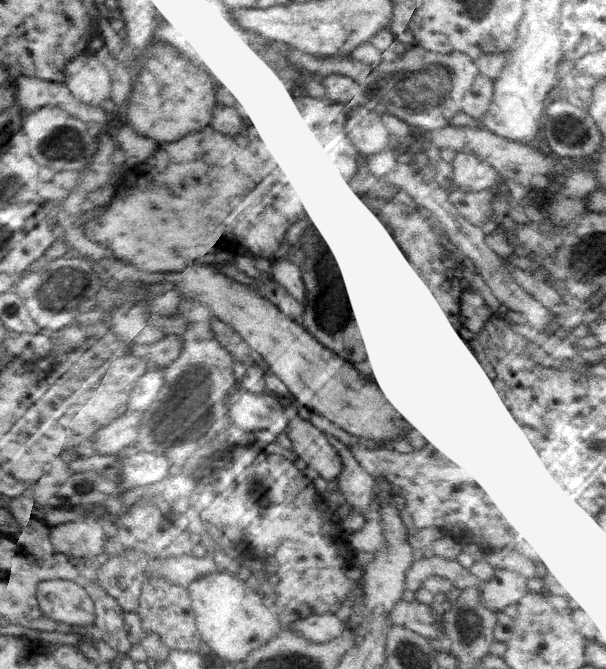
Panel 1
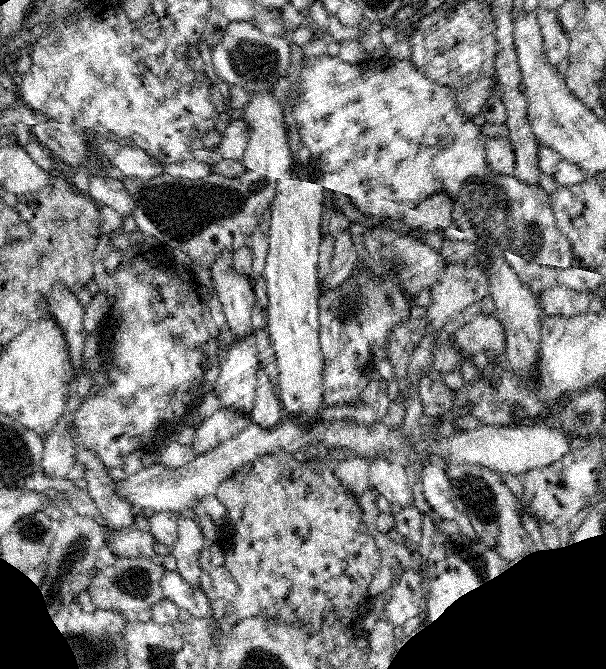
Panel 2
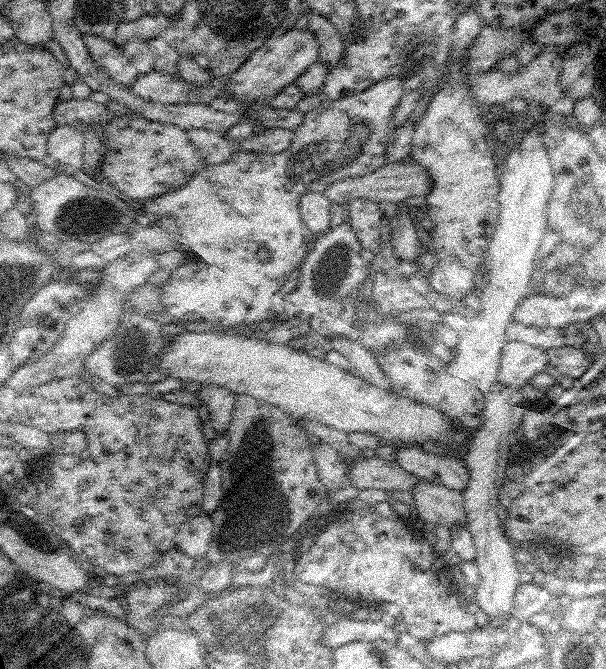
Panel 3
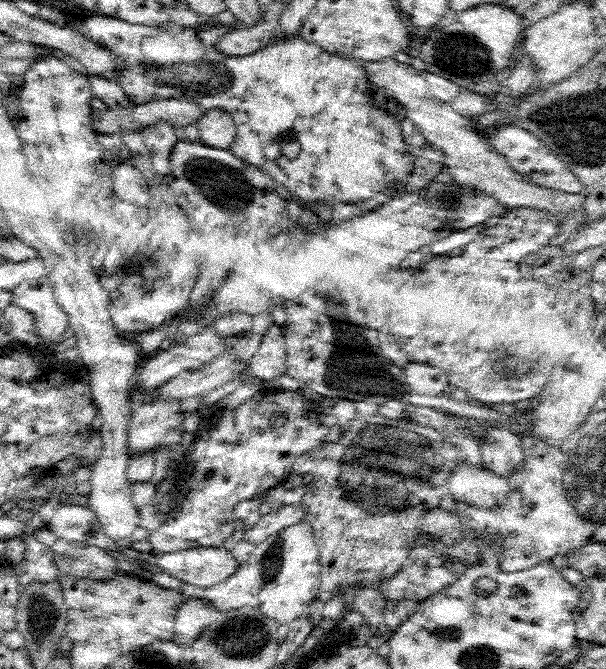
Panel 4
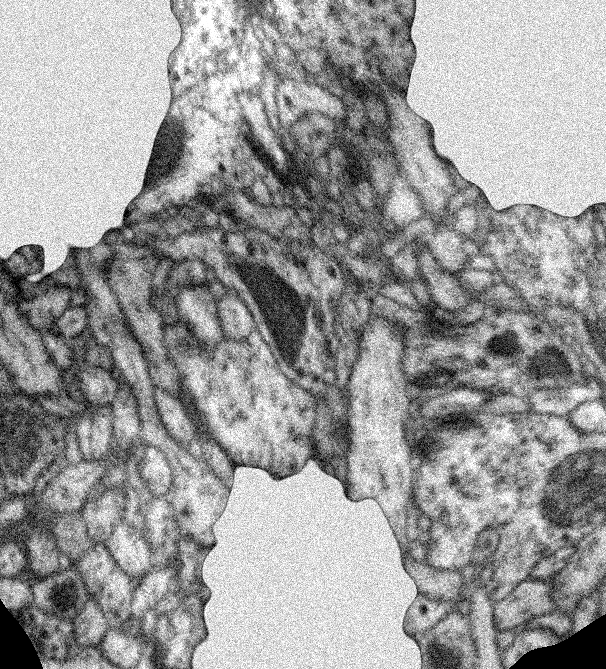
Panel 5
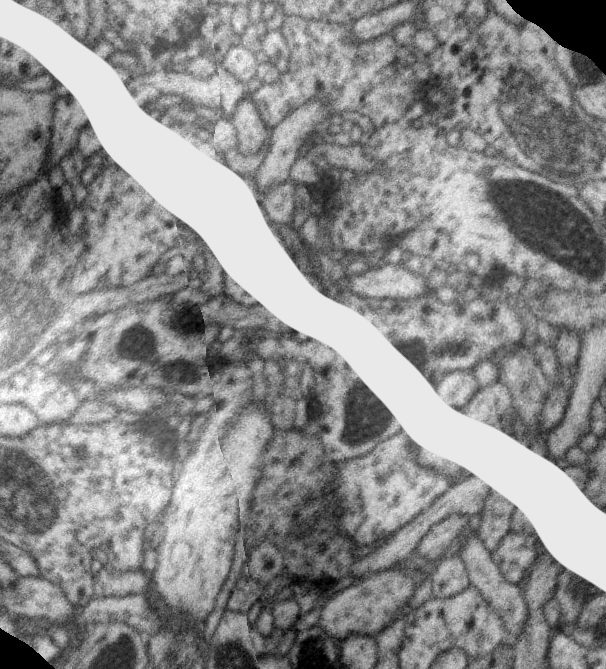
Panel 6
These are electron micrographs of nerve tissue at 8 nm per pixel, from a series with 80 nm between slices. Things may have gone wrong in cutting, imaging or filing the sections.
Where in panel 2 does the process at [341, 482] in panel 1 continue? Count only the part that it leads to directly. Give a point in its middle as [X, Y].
[218, 428]

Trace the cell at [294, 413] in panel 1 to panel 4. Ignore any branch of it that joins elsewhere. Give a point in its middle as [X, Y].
[146, 427]

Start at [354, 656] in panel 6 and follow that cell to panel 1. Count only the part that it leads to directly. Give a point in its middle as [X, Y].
[89, 81]

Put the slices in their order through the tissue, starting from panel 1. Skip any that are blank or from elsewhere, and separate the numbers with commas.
1, 2, 3, 4, 5, 6

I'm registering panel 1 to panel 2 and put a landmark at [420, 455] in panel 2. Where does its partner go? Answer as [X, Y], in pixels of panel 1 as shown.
[545, 284]

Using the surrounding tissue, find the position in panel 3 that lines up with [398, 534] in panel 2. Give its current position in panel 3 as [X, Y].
[580, 373]

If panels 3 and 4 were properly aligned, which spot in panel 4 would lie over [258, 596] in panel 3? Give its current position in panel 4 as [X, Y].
[371, 434]

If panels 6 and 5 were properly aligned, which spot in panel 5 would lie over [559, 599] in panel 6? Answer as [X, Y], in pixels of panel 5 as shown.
[34, 460]

